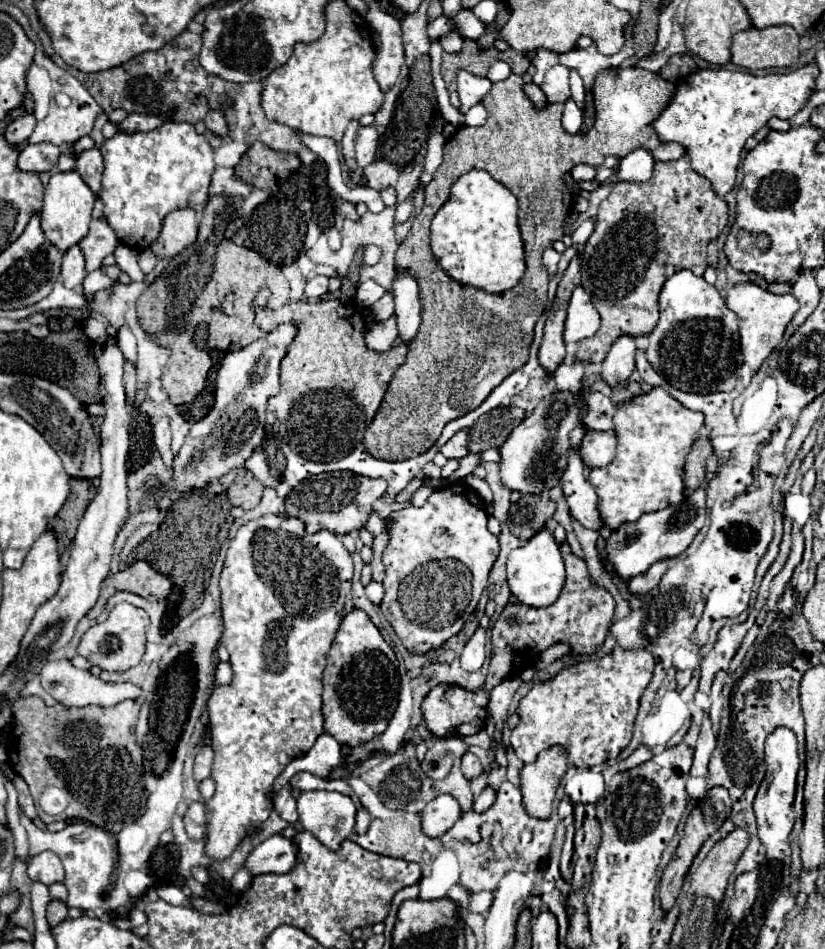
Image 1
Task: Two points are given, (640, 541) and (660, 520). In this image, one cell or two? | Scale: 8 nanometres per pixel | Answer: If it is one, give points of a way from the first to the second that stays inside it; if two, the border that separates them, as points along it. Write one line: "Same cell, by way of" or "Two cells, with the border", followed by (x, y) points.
Same cell, by way of (651, 530)

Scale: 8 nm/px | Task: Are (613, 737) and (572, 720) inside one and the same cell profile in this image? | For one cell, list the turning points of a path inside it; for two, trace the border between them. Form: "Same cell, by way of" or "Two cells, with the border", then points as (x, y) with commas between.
Same cell, by way of (617, 735), (598, 723)

